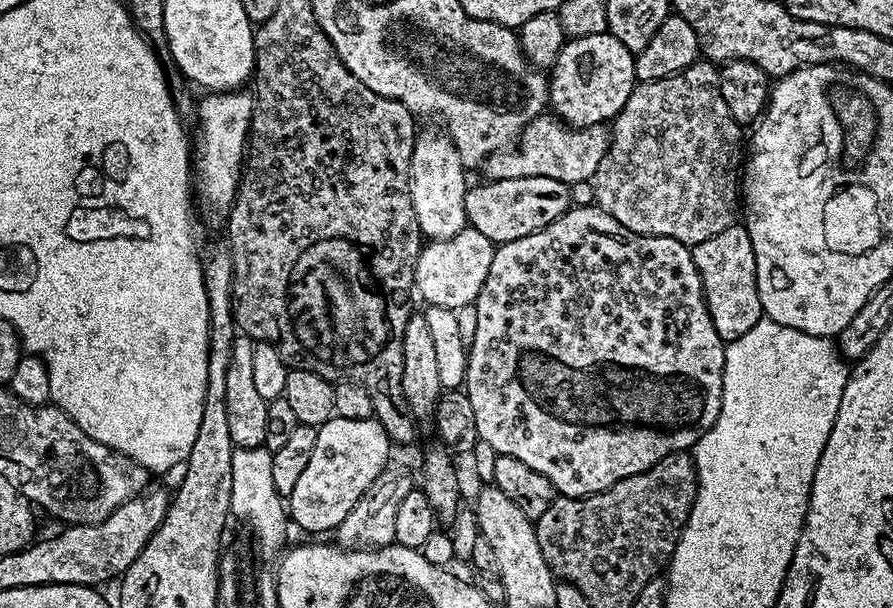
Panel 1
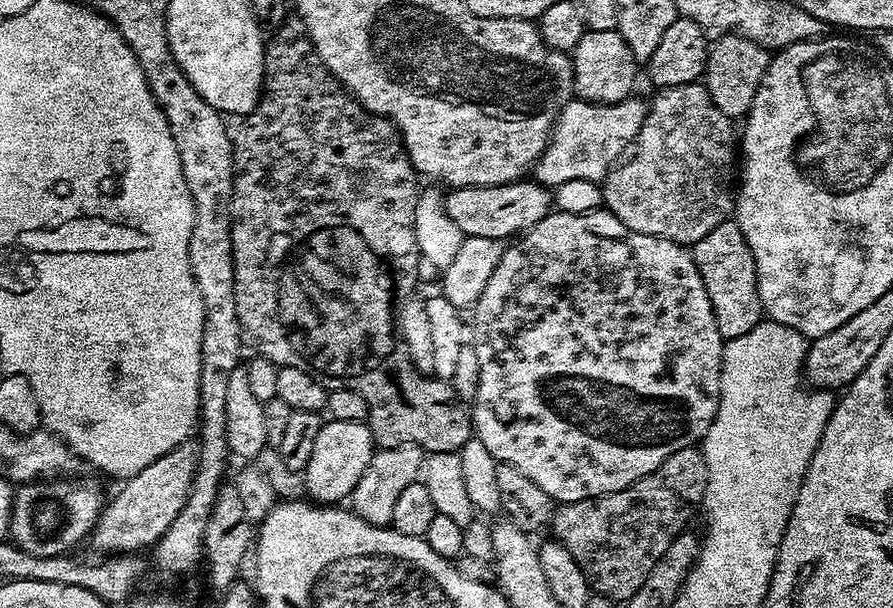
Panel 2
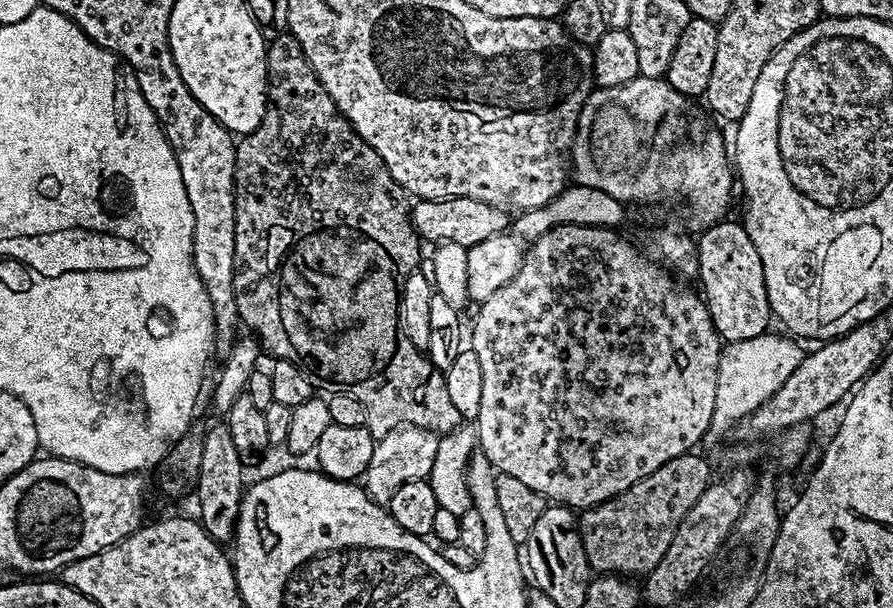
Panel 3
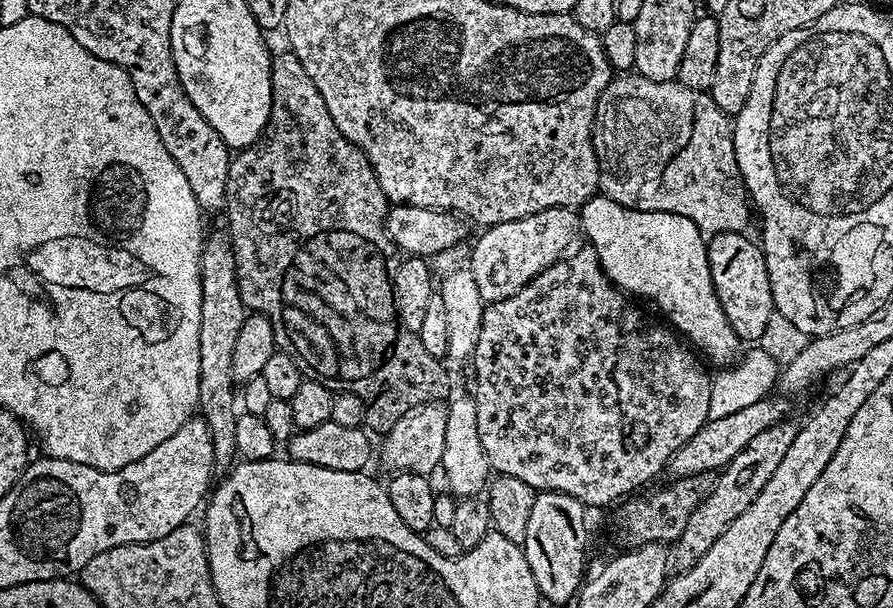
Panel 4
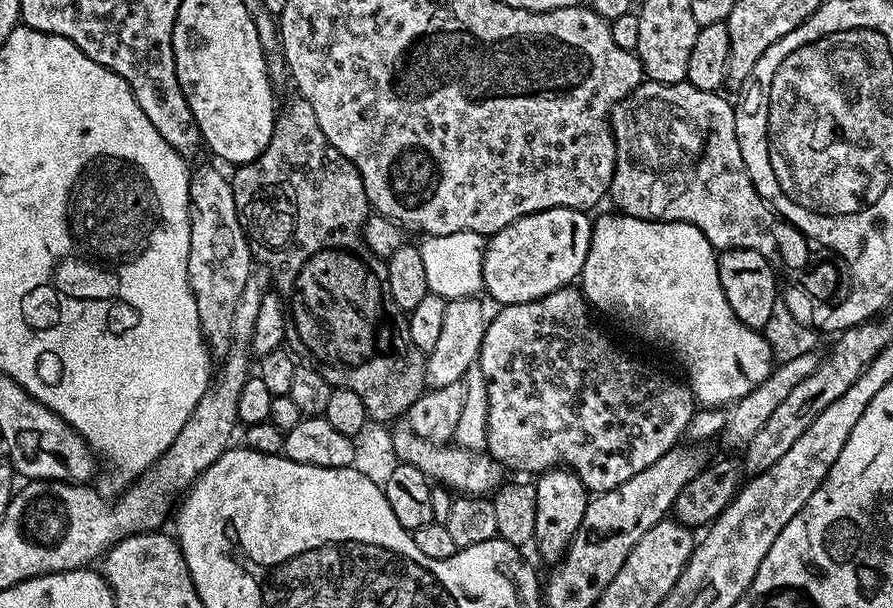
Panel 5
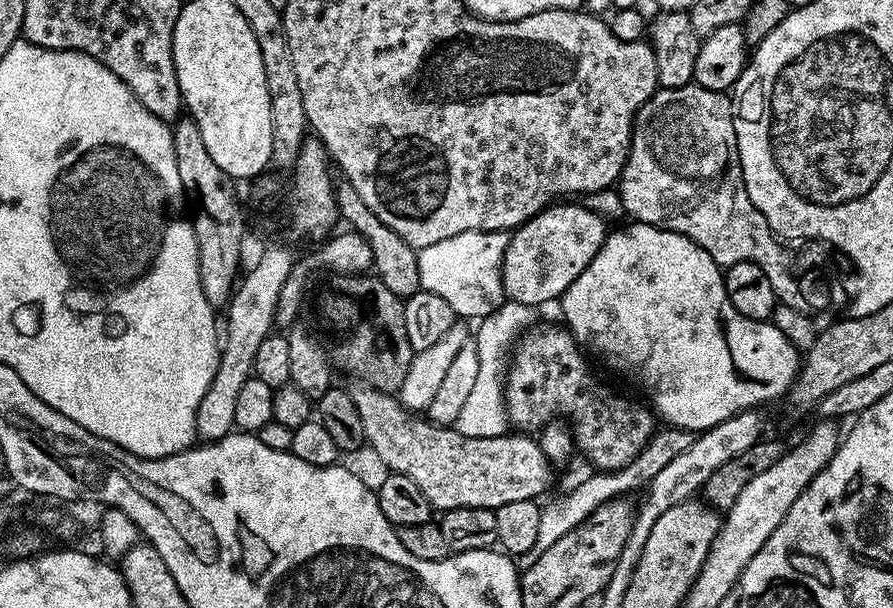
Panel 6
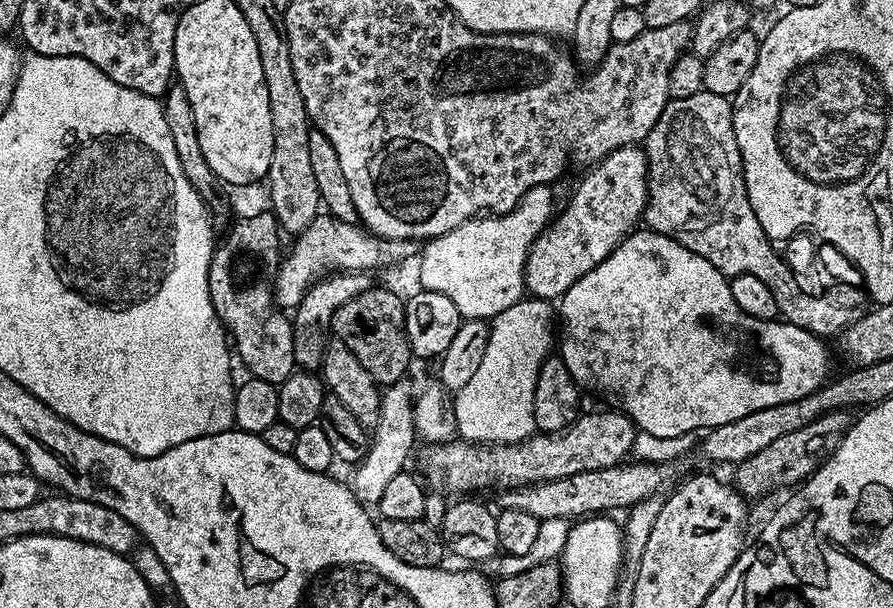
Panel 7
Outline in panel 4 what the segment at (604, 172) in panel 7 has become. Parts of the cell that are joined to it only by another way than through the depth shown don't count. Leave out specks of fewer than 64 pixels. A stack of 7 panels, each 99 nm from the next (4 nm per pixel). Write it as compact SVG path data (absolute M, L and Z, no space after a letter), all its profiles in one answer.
M551 208L514 222L485 227L481 232L484 233L477 238L470 261L474 282L478 282L478 294L482 294L485 302L505 300L510 294L518 294L526 282L542 274L542 270L573 247L572 239L578 236L578 216L571 208Z

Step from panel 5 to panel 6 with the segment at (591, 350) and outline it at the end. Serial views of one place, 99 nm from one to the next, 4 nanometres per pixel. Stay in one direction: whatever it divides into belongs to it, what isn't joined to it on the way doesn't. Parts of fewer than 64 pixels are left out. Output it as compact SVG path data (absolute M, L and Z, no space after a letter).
M544 324L537 332L529 331L521 335L514 345L516 357L510 360L504 376L504 408L508 411L509 425L521 433L536 434L549 422L555 421L552 420L555 416L565 416L575 447L579 454L581 452L593 464L591 467L601 472L618 471L647 446L654 433L654 413L651 407L643 403L640 405L636 400L627 400L626 397L619 396L614 389L600 384L599 378L592 373L592 368L588 365L589 357L572 337L572 333L567 327L557 324Z

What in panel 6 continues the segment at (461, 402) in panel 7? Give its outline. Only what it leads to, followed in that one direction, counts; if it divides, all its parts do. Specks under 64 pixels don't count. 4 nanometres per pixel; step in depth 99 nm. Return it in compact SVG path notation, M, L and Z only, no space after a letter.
M508 300L500 304L498 310L494 310L479 321L480 329L474 332L474 343L480 359L478 379L474 382L472 393L466 397L454 425L462 434L470 438L494 438L509 431L508 411L504 408L506 360L503 360L503 356L504 351L507 348L509 351L521 333L529 327L527 324L532 320L532 312L533 309L529 305L519 304L517 300Z

